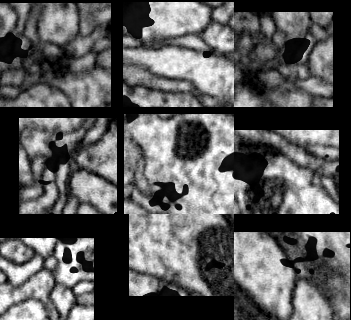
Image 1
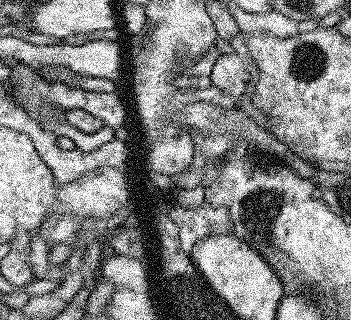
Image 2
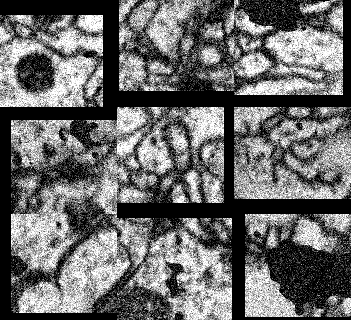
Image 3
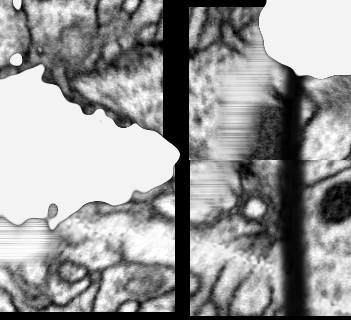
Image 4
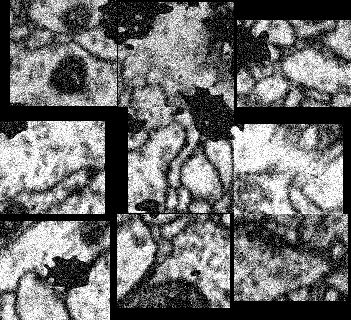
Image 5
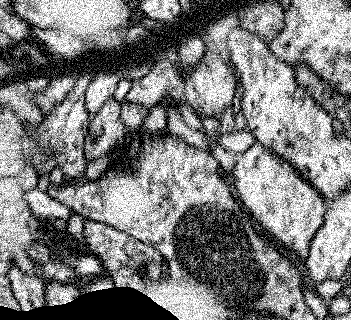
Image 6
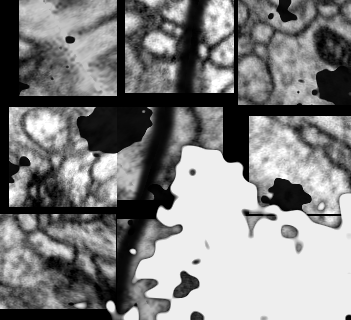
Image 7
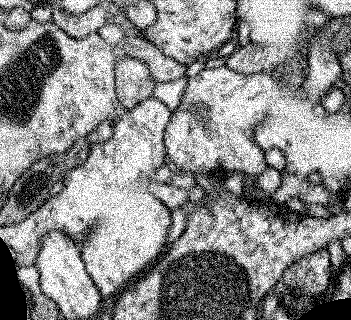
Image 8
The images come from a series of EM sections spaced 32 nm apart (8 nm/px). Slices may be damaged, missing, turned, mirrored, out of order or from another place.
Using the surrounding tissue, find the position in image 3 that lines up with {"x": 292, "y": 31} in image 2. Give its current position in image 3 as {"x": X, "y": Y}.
{"x": 56, "y": 44}

